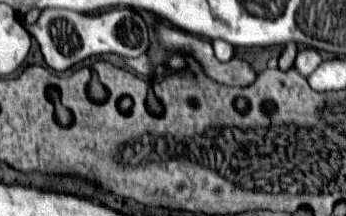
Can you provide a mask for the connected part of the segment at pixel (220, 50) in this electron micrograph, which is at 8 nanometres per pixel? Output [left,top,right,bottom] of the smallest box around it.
[212,39,234,63]

